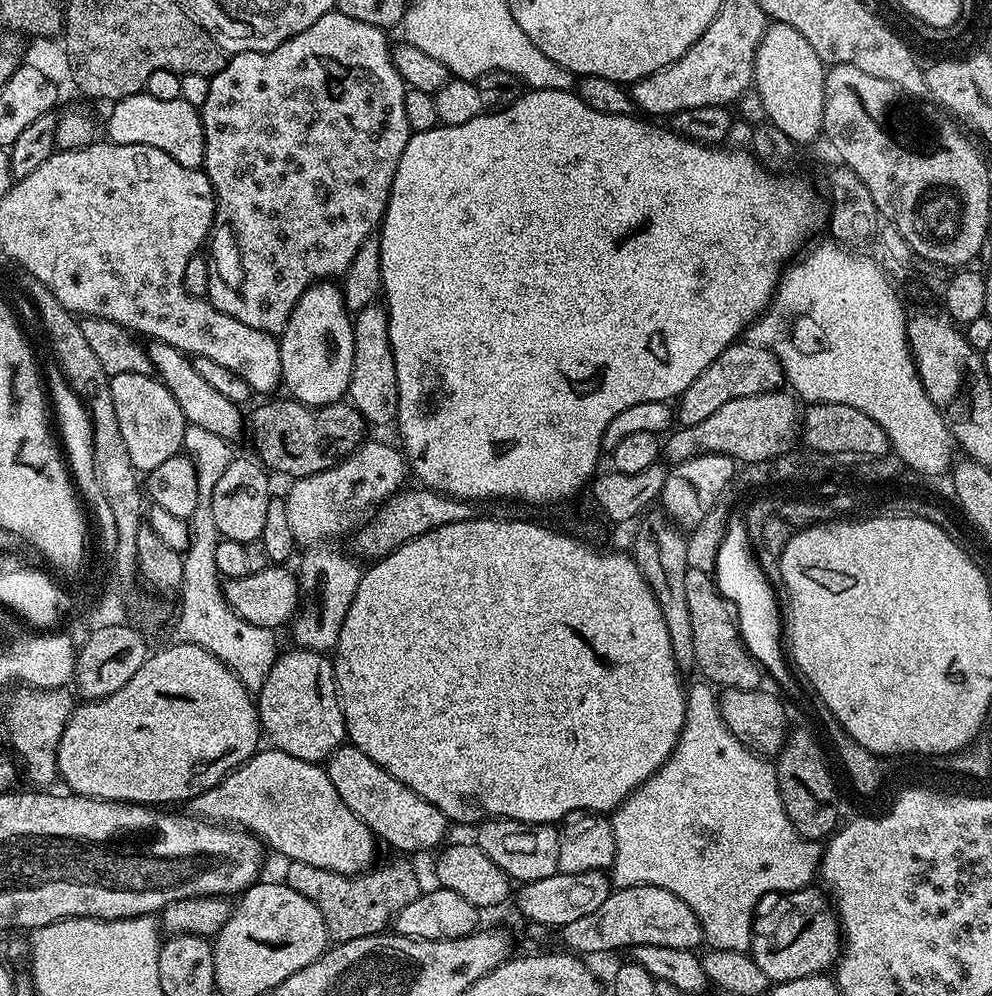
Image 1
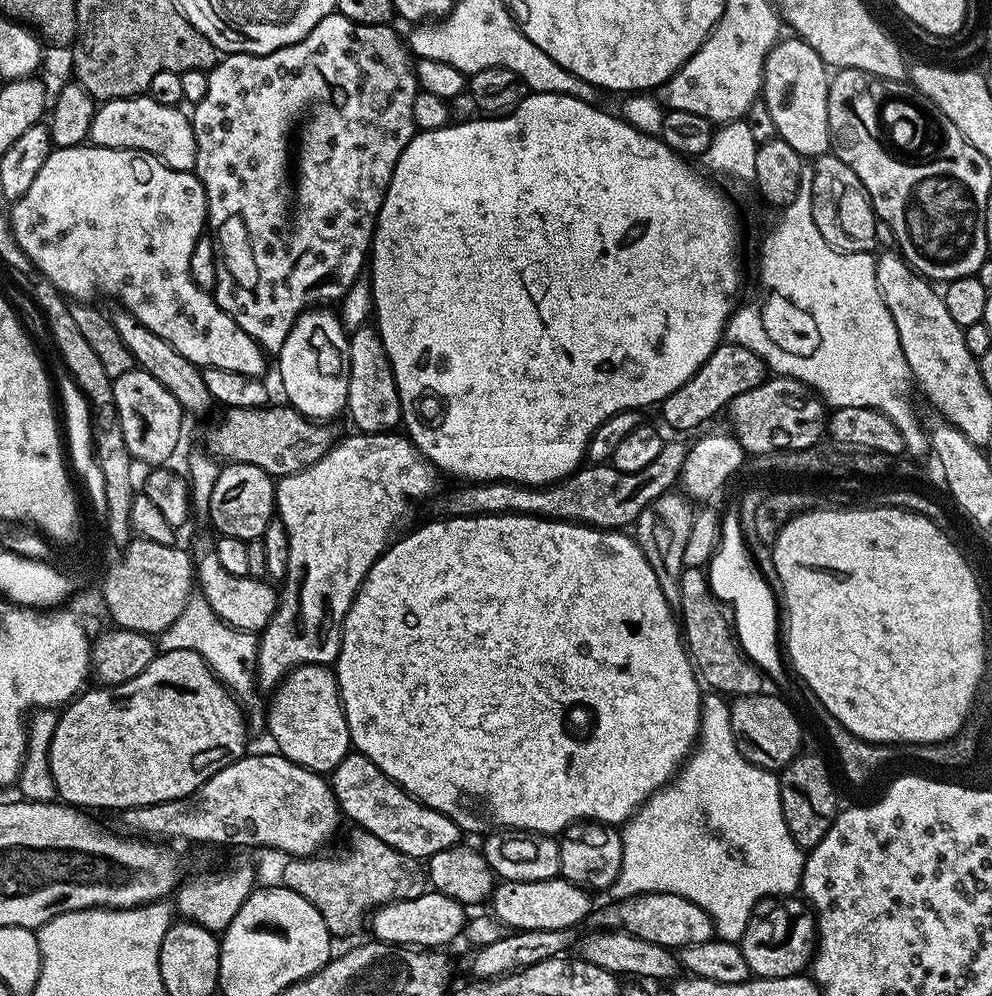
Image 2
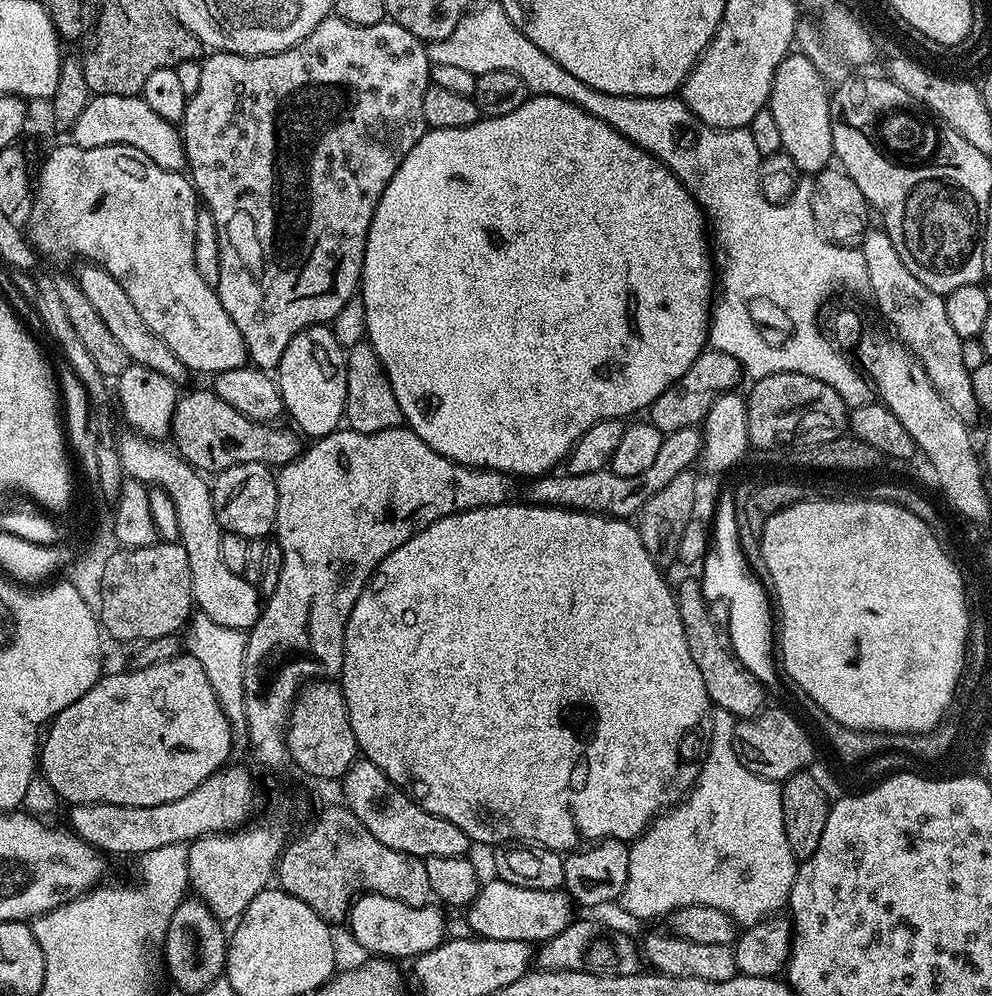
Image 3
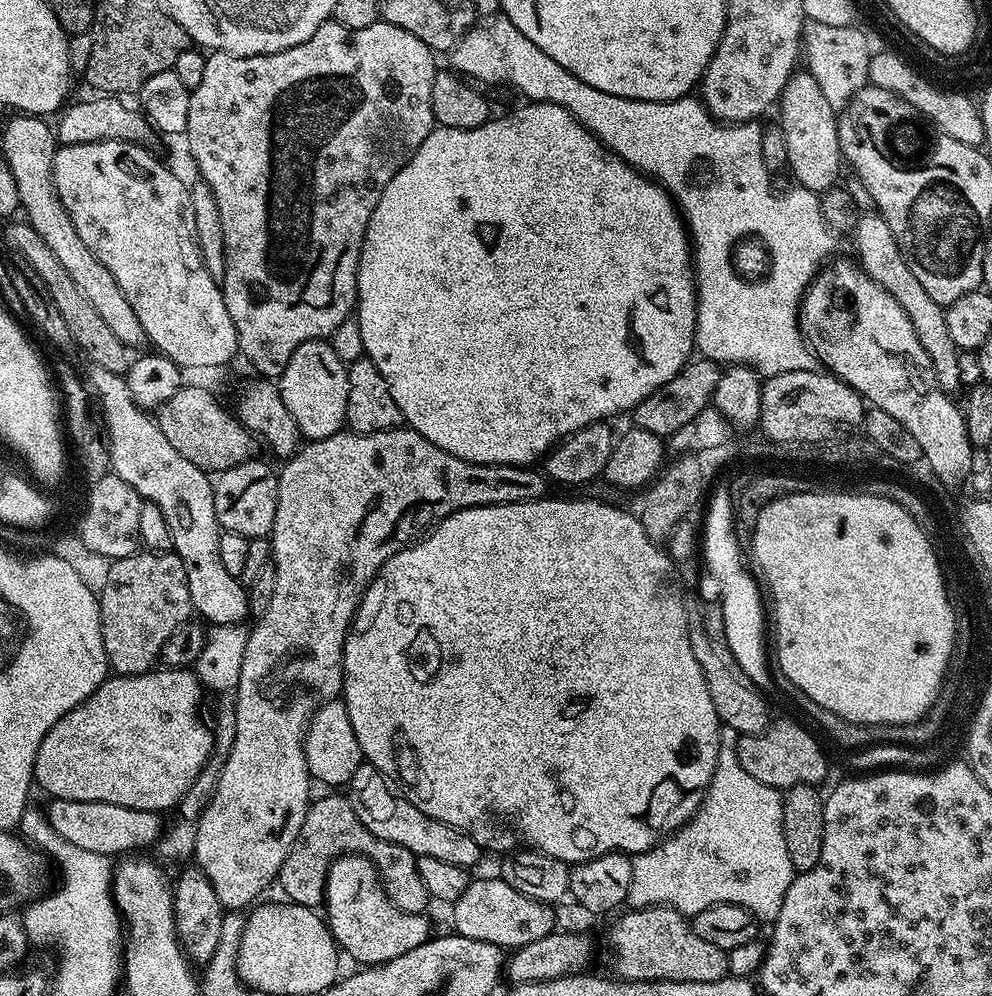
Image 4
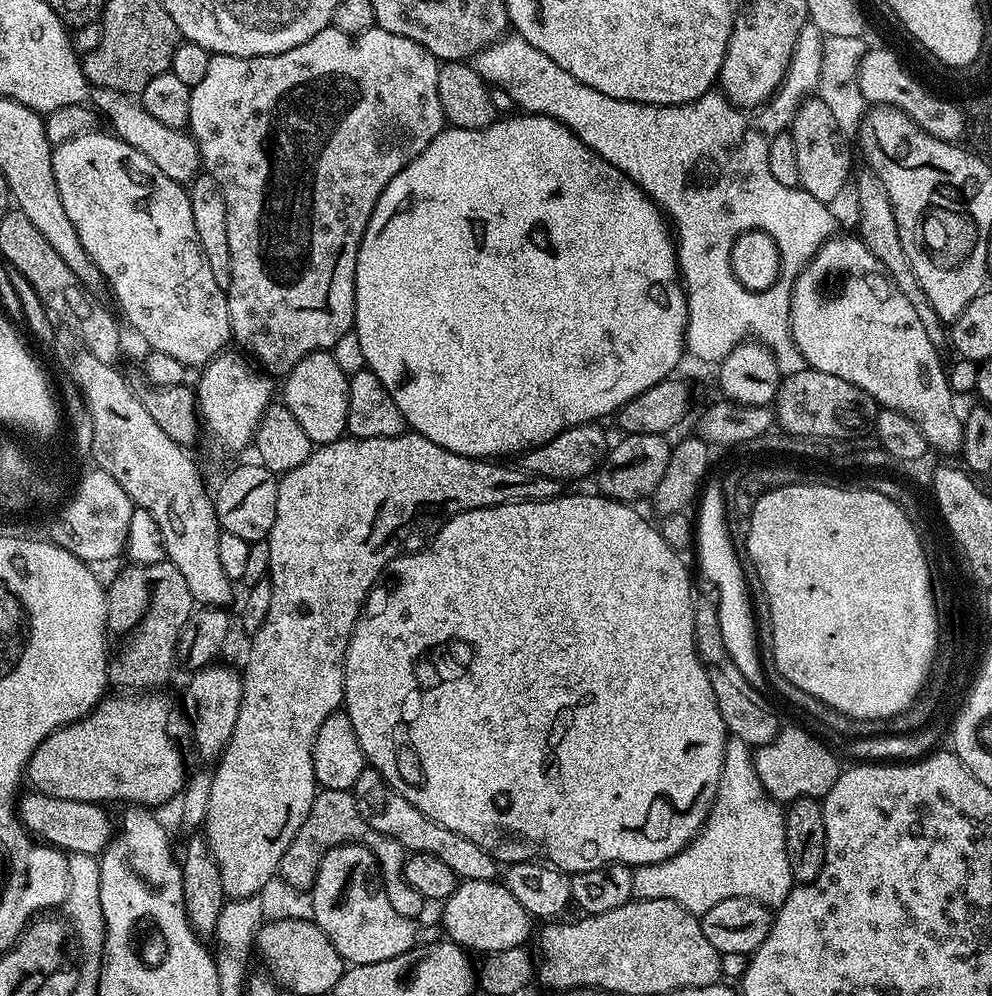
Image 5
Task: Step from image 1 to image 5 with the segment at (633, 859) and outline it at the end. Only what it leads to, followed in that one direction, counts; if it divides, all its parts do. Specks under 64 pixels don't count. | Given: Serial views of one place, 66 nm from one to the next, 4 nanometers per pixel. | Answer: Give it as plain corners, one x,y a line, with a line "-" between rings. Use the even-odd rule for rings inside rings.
729,736
728,745
724,751
720,789
712,804
708,821
701,828
699,836
694,837
681,852
657,864
639,865
633,871
633,897
637,900
666,898
678,902
686,910
697,914
702,914
710,910
710,906
718,906
718,902
726,902
726,898
735,896
757,900
760,904
769,906
783,904
794,887
790,874
790,862
786,858
784,814
785,809
760,785
753,749
749,748
746,742
742,742
742,738

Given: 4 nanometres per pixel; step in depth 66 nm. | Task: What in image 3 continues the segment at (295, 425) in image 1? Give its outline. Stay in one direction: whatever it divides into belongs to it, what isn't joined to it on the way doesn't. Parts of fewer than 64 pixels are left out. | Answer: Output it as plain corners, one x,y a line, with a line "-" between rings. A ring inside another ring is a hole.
205,390
205,392
188,392
185,394
185,396
183,393
183,395
181,395
176,401
176,409
172,415
172,431
170,433
170,440
173,440
171,443
174,445
175,451
179,454
179,456
187,464
191,464
197,472
201,474
209,474
208,472
212,472
211,474
219,474
226,471
226,469
228,469
230,466
238,466
239,464
245,464
246,462
258,462
259,464
267,464
269,466
283,466
289,464
289,462
292,460
295,460
302,451
302,443
300,444
300,440
302,441
301,433
299,431
293,430
291,427
288,427
289,429
276,427
280,426
263,424
257,420
246,418
241,412
234,410
234,406
230,406
230,402
222,402
222,398
218,398
218,394
214,391

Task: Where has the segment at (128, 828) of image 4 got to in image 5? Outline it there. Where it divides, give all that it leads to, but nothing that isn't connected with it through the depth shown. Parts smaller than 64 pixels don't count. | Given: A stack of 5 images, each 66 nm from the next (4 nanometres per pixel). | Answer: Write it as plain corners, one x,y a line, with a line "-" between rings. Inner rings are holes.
35,790
26,792
19,797
18,815
37,841
59,848
65,854
77,852
95,857
99,857
112,841
114,820
108,817
107,807
90,802
74,802
70,798
54,798

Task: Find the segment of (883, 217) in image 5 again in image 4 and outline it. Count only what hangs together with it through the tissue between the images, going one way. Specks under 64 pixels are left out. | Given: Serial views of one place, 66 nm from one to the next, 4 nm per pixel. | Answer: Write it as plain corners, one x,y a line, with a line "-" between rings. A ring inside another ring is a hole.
879,214
864,216
860,221
855,221
856,226
856,253
855,259
858,261
864,272
870,274
872,278
880,283
888,291
890,298
906,310
906,318
910,318
910,326
914,326
914,334
918,342
922,342
922,350
930,354
930,362
934,362
934,374
938,374
938,382
944,387
945,392
956,394
962,388
958,378
958,358
961,349
954,346
954,338
950,338
950,330
946,326
944,308
926,294
922,282
914,278
914,270
906,262
894,234
890,231
890,225
886,218

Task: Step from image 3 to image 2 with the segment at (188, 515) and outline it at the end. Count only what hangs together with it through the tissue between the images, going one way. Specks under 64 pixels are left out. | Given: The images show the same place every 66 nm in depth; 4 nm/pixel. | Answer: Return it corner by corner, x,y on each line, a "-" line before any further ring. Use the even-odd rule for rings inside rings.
211,547
194,552
194,576
198,581
199,595
204,596
214,613
230,627
259,634
276,613
277,589
264,578
226,574
226,570
222,570
222,562
218,562
218,554

